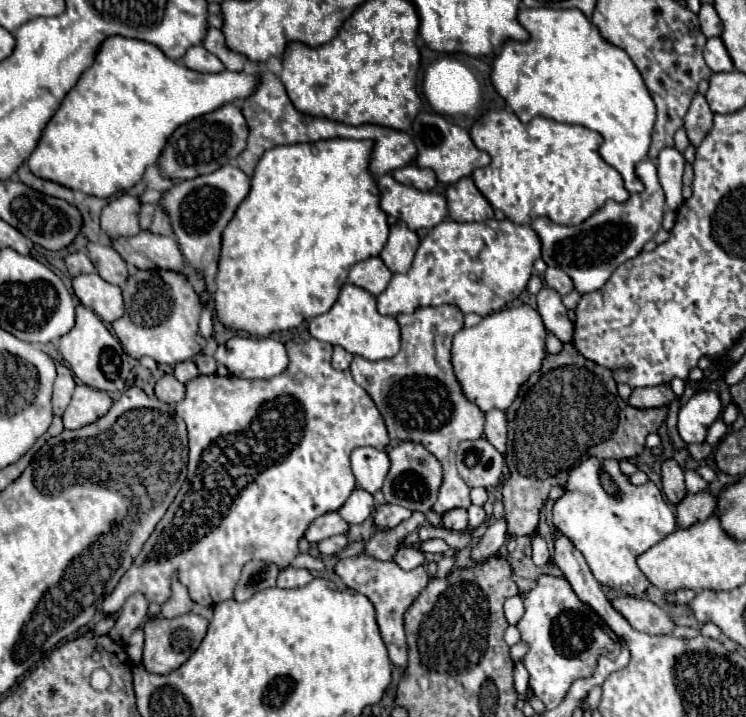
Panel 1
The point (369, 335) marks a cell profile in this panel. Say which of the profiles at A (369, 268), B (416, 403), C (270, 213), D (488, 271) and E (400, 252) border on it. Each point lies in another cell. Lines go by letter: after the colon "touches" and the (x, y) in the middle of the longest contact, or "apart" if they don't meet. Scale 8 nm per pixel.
A: touches (362, 287)
B: touches (388, 357)
C: touches (330, 307)
D: touches (382, 313)
E: apart

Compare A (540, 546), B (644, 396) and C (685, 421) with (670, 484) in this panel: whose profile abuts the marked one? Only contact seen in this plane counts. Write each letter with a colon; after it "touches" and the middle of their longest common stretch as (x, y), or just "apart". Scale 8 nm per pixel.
A: apart
B: apart
C: apart

